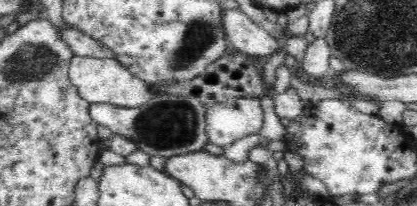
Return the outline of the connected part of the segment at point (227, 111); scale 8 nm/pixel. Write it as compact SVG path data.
M243 94L207 105L205 131L209 142L224 148L240 138L259 134L264 114L258 95Z

